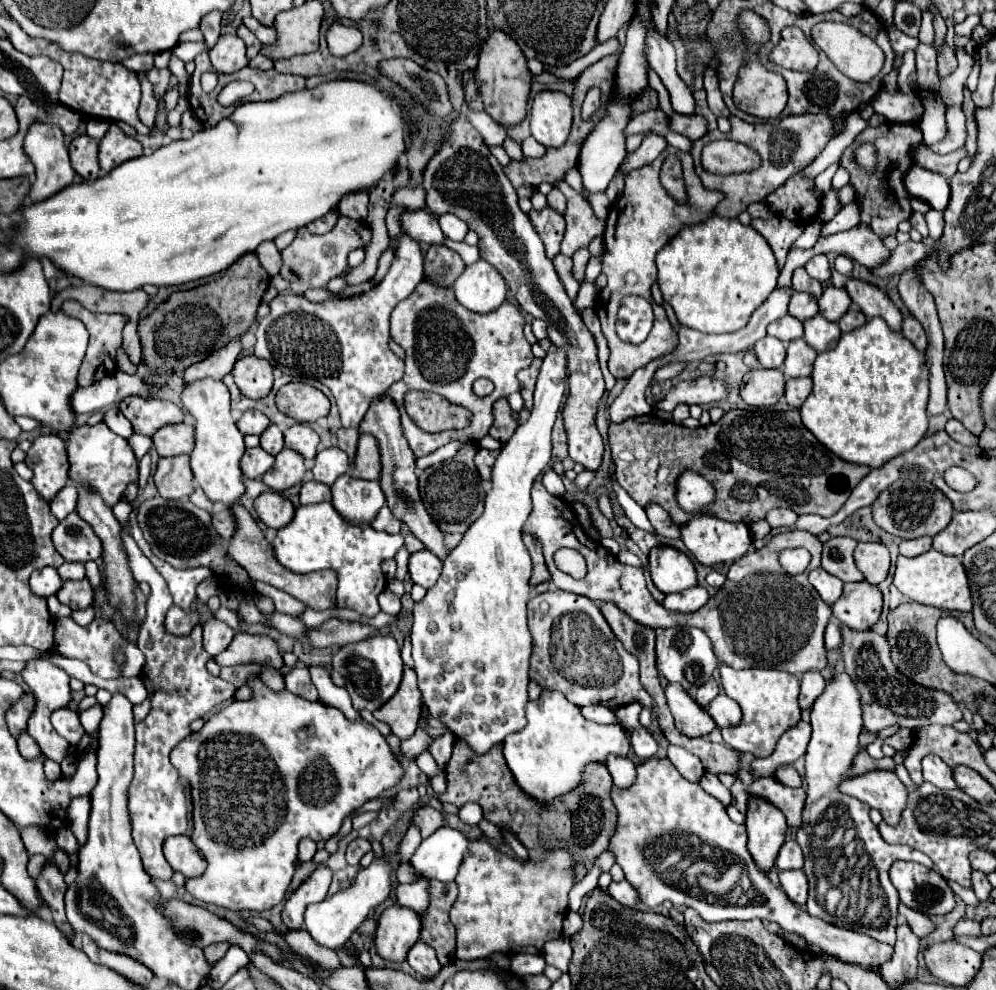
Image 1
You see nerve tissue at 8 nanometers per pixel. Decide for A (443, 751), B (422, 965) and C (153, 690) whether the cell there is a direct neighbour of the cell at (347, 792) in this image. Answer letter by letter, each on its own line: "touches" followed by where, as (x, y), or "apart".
A: apart
B: apart
C: touches (170, 754)

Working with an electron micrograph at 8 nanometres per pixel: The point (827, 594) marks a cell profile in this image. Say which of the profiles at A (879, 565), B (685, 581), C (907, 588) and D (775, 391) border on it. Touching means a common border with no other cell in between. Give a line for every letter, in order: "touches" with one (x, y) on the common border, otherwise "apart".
A: apart
B: apart
C: apart
D: apart

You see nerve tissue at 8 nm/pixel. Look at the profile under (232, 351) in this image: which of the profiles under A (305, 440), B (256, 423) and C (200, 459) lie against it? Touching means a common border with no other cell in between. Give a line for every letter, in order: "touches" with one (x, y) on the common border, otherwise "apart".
A: apart
B: apart
C: touches (203, 379)

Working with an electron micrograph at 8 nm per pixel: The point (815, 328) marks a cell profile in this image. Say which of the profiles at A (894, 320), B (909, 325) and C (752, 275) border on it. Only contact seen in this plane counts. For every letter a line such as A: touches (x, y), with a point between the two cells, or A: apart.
A: apart
B: apart
C: apart

